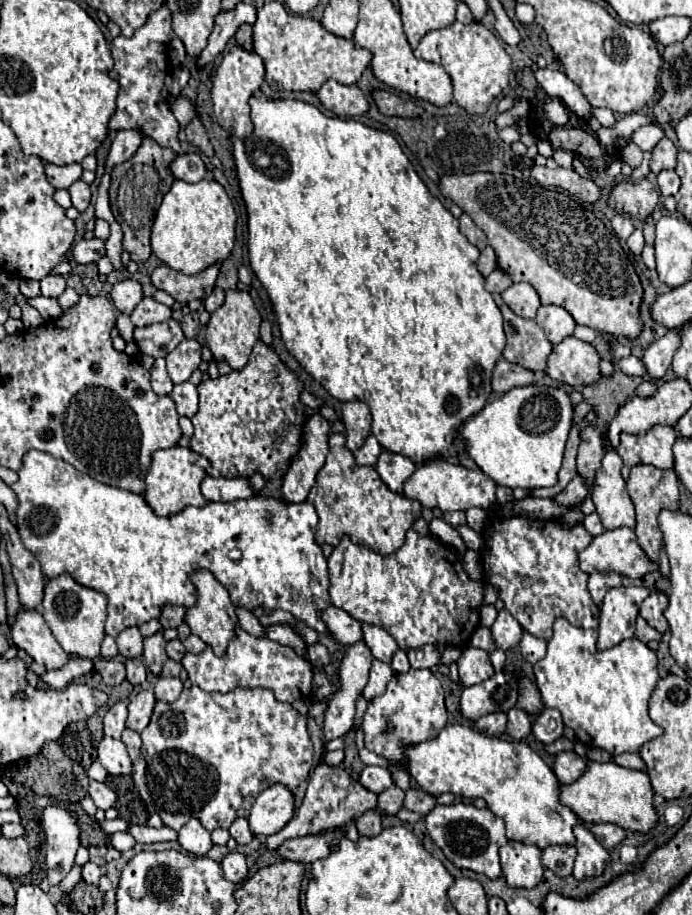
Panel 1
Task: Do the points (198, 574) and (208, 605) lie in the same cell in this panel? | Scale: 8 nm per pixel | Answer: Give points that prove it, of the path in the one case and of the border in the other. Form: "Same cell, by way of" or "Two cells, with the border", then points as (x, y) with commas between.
Same cell, by way of (209, 590)

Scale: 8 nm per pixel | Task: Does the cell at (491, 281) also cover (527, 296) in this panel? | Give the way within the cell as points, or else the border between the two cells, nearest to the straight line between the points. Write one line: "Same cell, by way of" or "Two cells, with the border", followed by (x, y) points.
Two cells, with the border (498, 298), (503, 294), (503, 291), (510, 289), (511, 285), (513, 285), (514, 282)

